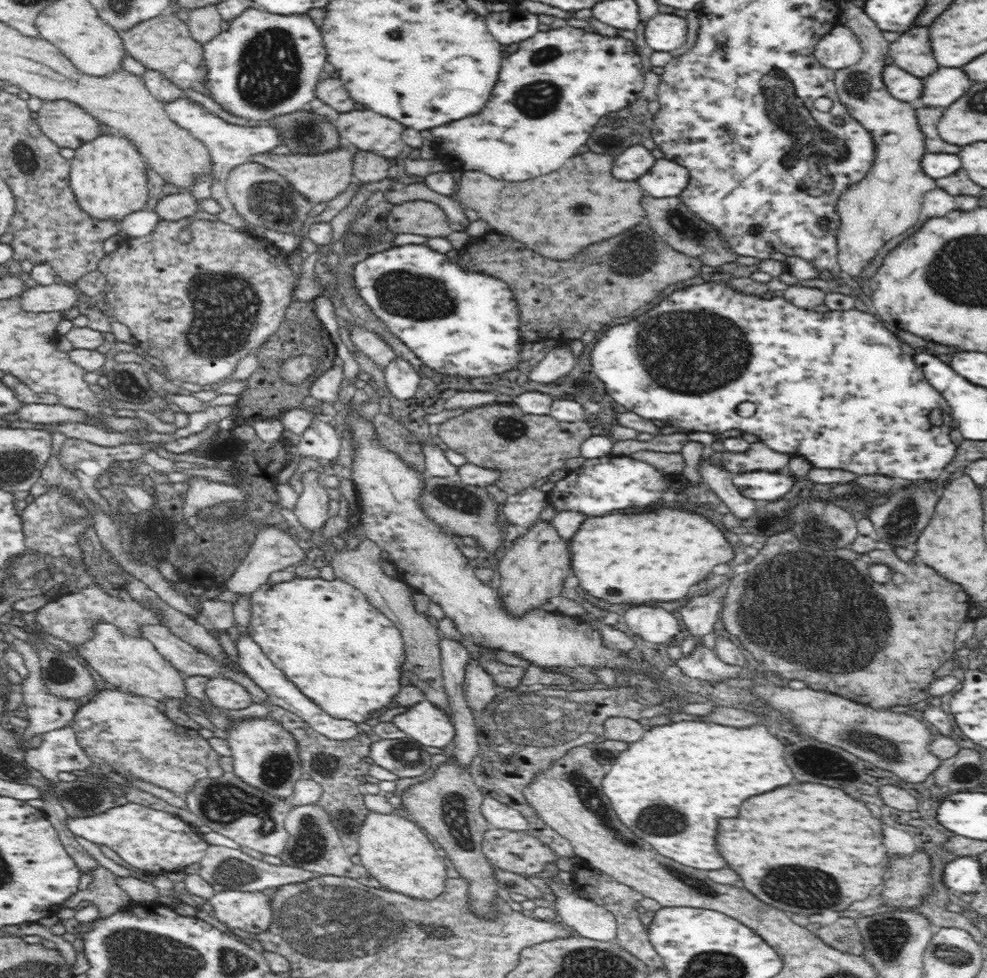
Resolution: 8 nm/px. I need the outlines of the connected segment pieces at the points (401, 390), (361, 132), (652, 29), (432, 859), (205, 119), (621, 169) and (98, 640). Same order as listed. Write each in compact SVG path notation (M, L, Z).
M396 356L385 368L386 387L389 393L400 401L413 400L417 396L419 382L411 364Z
M374 111L339 113L333 125L344 143L387 159L400 155L405 145L402 140L405 126Z
M658 13L646 21L646 44L654 51L670 52L687 41L687 23L684 17L672 13Z
M369 811L358 832L362 866L388 891L400 892L419 900L434 900L445 890L446 864L439 847L430 842L422 829L403 813Z
M182 96L178 100L172 100L172 102L166 102L165 111L172 121L180 127L188 129L192 136L204 143L204 146L209 150L212 162L211 173L214 180L210 196L222 206L222 212L218 214L219 220L237 229L252 226L246 220L240 220L240 216L236 216L236 209L232 208L232 202L227 197L226 177L232 168L236 168L238 164L244 164L254 155L270 152L276 146L280 146L282 144L282 134L272 126L246 127L228 123L206 111L201 104L186 96Z
M644 146L626 148L616 158L614 176L618 180L636 180L636 178L644 176L652 166L654 166L654 156L650 150L646 150Z
M99 623L95 627L95 636L80 648L80 654L88 664L106 680L110 687L128 690L136 696L152 698L152 700L182 700L182 708L188 706L188 692L184 686L184 678L179 670L172 666L156 650L156 647L142 636L125 636L113 624Z

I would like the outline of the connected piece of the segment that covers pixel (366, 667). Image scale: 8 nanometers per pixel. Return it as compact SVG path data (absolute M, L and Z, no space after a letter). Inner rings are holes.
M320 577L318 578L294 578L293 580L290 580L290 582L280 582L276 584L266 583L261 584L251 595L250 595L250 612L251 612L251 621L249 622L247 628L245 629L245 632L249 635L249 638L253 640L259 646L260 651L263 652L265 655L265 658L270 660L274 667L278 668L284 675L286 675L299 689L304 693L310 700L313 700L315 703L320 704L320 708L322 710L326 711L330 716L339 718L339 719L348 719L352 720L354 722L364 722L364 720L368 720L376 710L380 710L380 708L384 708L384 706L388 706L388 702L391 702L392 696L396 696L398 694L398 691L400 688L400 672L396 672L396 660L400 660L400 644L402 644L402 650L403 650L403 641L400 635L399 630L395 627L393 622L386 617L386 620L384 620L384 616L382 616L381 612L378 610L374 610L374 607L368 602L368 599L364 596L364 593L360 592L356 587L352 586L351 584L348 584L347 582L344 582L340 579L334 579L334 580L324 580Z

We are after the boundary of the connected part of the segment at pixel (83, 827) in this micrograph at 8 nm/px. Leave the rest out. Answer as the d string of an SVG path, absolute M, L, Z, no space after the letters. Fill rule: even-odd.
M131 802L112 807L98 816L68 817L67 827L75 837L82 836L90 842L108 846L130 866L146 874L185 870L192 864L200 863L209 847L197 829L180 817Z

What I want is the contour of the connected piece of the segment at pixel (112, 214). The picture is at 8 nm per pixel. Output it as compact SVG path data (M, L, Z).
M102 133L90 142L75 150L74 157L69 160L69 189L75 196L75 202L80 211L85 212L97 222L114 221L119 224L128 214L147 208L148 186L147 165L137 148L120 134Z

